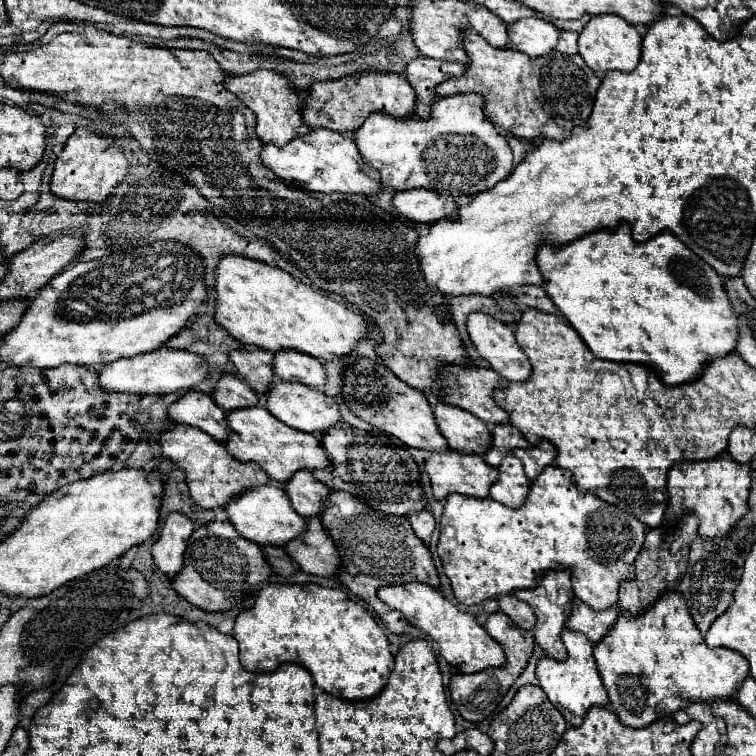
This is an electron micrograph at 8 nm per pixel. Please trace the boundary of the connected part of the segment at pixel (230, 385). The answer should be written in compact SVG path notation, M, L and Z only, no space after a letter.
M224 375L218 381L218 387L216 387L216 391L214 391L212 397L214 397L216 405L220 409L224 409L226 413L258 405L256 391L252 391L248 387L248 383L240 381L238 377L232 377L232 375Z

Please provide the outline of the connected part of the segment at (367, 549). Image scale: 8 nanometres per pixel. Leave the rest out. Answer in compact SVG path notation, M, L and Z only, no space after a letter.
M332 491L320 517L332 517L332 521L328 521L328 525L326 525L326 529L332 527L330 529L332 541L338 547L340 559L344 561L344 569L338 575L340 581L356 597L366 601L394 635L404 635L408 631L408 621L404 619L404 615L400 611L394 611L394 609L382 605L376 591L380 587L402 585L402 583L410 583L410 581L422 581L436 589L440 585L440 577L436 573L430 549L414 535L406 517L382 515L382 513L374 511L372 507L366 507L354 495Z

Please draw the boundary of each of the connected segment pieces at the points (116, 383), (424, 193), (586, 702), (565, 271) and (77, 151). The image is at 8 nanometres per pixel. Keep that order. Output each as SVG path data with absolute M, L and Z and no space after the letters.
M160 347L158 351L136 355L130 359L118 359L110 365L104 365L100 371L102 387L108 391L126 391L126 393L142 393L142 395L166 395L174 393L178 389L194 389L200 381L208 379L208 365L202 355L196 355L192 351L184 349L170 349Z
M478 93L440 97L428 121L394 119L386 113L372 113L354 133L354 139L362 157L380 171L384 187L398 191L392 199L394 211L418 223L458 219L458 203L454 197L444 195L472 197L492 189L512 173L512 149L506 137L486 119L484 97Z
M564 629L562 643L568 651L568 659L564 663L558 663L550 657L542 657L536 667L536 677L540 681L540 687L548 695L550 703L564 715L566 723L570 727L580 727L582 719L590 707L606 707L608 705L608 695L606 695L606 689L598 675L594 655L592 655L594 645L586 639L586 635Z
M622 223L616 231L596 231L558 249L542 245L536 261L544 275L544 291L596 357L646 365L656 371L664 385L676 387L698 379L704 365L712 359L736 351L738 319L724 291L722 277L678 241L670 229L646 243L636 243L630 227Z
M78 127L66 141L62 153L56 159L52 173L52 193L70 201L104 201L110 191L124 179L130 163L118 141L110 141L104 135L94 135L88 127Z

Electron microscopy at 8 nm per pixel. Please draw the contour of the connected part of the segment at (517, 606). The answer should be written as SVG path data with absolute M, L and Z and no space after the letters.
M502 595L502 597L498 597L498 603L500 603L500 611L504 615L508 615L516 627L520 627L520 629L532 629L534 627L536 615L528 603L518 601L514 595L508 595L508 597Z

